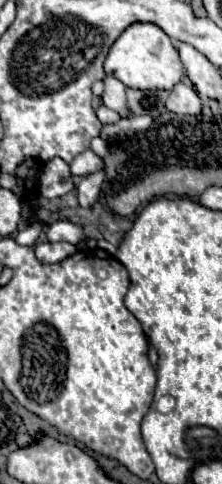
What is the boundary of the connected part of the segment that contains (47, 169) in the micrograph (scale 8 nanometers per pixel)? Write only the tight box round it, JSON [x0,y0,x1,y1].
[39,157,73,199]

